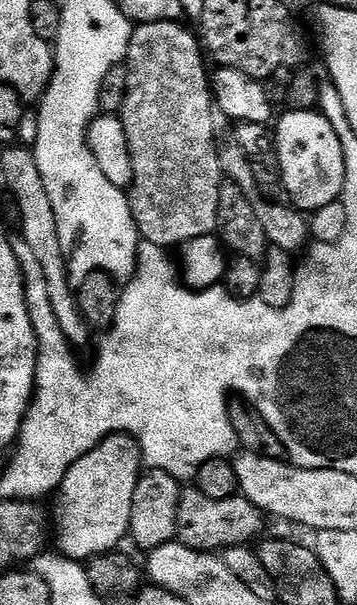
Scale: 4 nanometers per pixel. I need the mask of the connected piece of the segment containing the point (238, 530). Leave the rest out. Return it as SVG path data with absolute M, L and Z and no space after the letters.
M189 486L182 491L177 507L176 539L196 552L216 553L218 550L233 548L236 544L248 545L256 541L262 535L261 520L263 513L243 495L222 500L207 498L207 494L200 492L196 486Z

